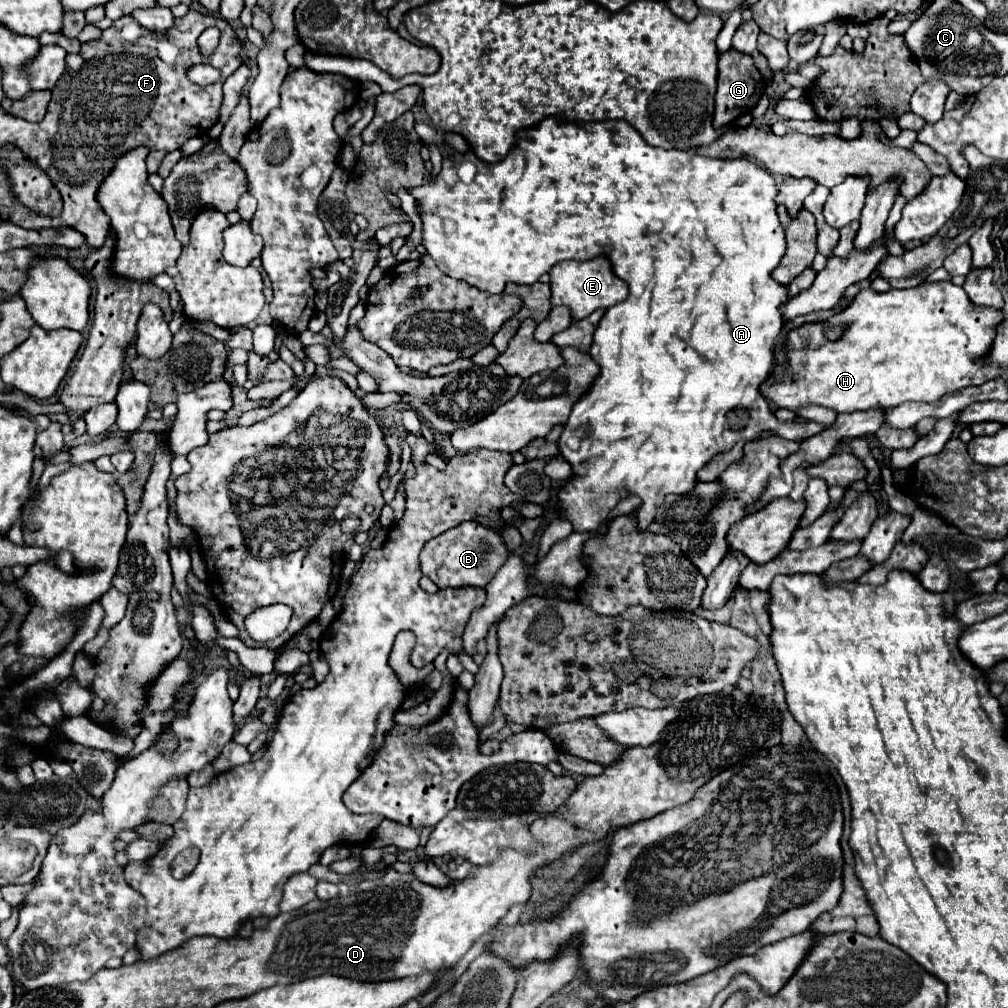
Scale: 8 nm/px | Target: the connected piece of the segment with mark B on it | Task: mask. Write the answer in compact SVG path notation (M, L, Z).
M464 521L454 529L430 539L420 553L420 567L426 577L430 577L440 589L478 585L484 587L498 573L500 565L508 559L508 549L502 535L496 529L484 527L478 521Z

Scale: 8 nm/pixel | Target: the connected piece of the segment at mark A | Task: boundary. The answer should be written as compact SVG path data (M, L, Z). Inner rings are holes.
M556 117L544 119L540 125L518 133L516 145L512 151L500 161L500 163L486 163L476 159L476 179L466 185L458 179L456 171L458 167L454 163L468 161L468 153L454 153L450 157L444 157L442 171L426 185L420 185L416 189L410 189L408 193L416 199L420 207L422 217L422 245L428 251L428 255L434 259L436 267L454 277L464 279L470 285L478 287L486 293L502 293L506 283L532 283L532 281L520 281L520 279L534 279L538 281L540 275L548 273L552 265L560 261L584 261L598 255L604 255L612 261L614 273L630 285L630 295L624 303L616 303L612 309L606 311L602 317L596 333L594 343L590 349L592 359L600 365L600 375L596 377L594 385L588 389L586 395L580 397L580 401L574 405L572 415L564 427L562 439L560 439L560 451L564 459L572 465L574 477L558 489L560 499L560 517L568 519L576 531L594 531L600 527L600 523L608 521L608 511L622 499L630 495L638 495L642 499L642 507L638 509L640 529L646 529L654 521L654 513L658 505L664 501L668 493L690 493L696 483L696 473L702 469L714 455L728 451L732 447L732 441L740 439L756 439L762 431L772 431L784 439L802 441L806 437L812 437L822 431L822 425L814 421L798 423L798 421L786 421L780 423L774 413L770 413L768 403L764 395L760 393L760 385L770 373L772 367L772 345L776 335L780 333L784 319L780 313L780 305L788 301L786 287L772 279L772 271L780 263L780 259L786 253L786 233L784 227L778 221L776 215L776 181L774 177L756 165L756 161L728 161L728 159L712 159L702 157L692 151L666 151L648 145L640 133L628 125L626 121L596 121L596 123L572 123L572 121L560 121ZM650 219L660 219L664 223L664 229L660 233L650 233L648 223Z

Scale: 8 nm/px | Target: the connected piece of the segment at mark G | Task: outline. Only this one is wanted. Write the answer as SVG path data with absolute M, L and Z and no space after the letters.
M728 49L726 53L720 53L718 63L718 91L716 91L716 109L714 109L714 129L722 129L742 117L744 113L750 113L754 105L764 95L762 75L754 65L754 59L736 51Z

